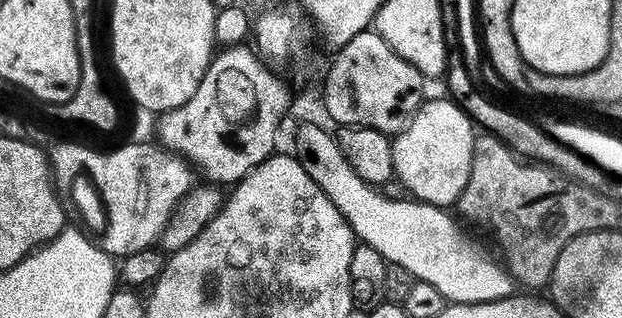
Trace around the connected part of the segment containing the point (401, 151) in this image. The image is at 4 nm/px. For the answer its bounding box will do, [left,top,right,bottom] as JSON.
[391,98,477,208]

